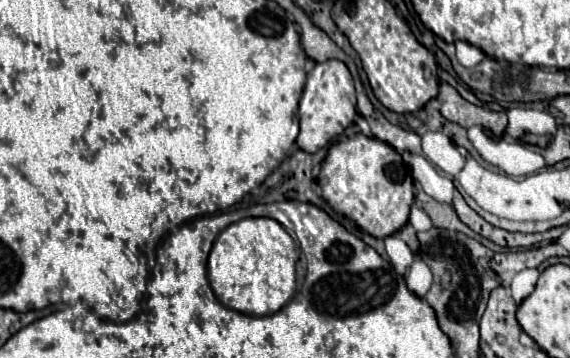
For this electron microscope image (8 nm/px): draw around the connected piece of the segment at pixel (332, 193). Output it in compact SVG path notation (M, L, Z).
M357 133L351 139L335 143L323 161L319 181L325 201L377 239L397 233L407 223L413 203L411 173L401 155L375 137Z

